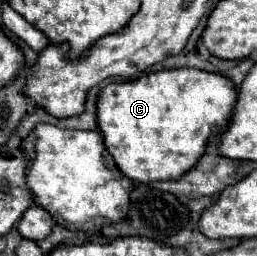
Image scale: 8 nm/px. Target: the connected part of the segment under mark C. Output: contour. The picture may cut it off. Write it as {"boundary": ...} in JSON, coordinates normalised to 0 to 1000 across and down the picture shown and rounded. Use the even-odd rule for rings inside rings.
{"boundary":[[[747,262],[646,270],[584,293],[553,293],[521,316],[490,324],[428,324],[381,379],[381,496],[405,527],[412,582],[451,621],[459,660],[537,707],[654,707],[693,699],[724,652],[755,652],[770,637],[770,605],[802,590],[802,559],[817,535],[872,520],[903,480],[911,449],[911,387],[926,387],[918,332],[903,309],[856,285],[809,285]]]}

